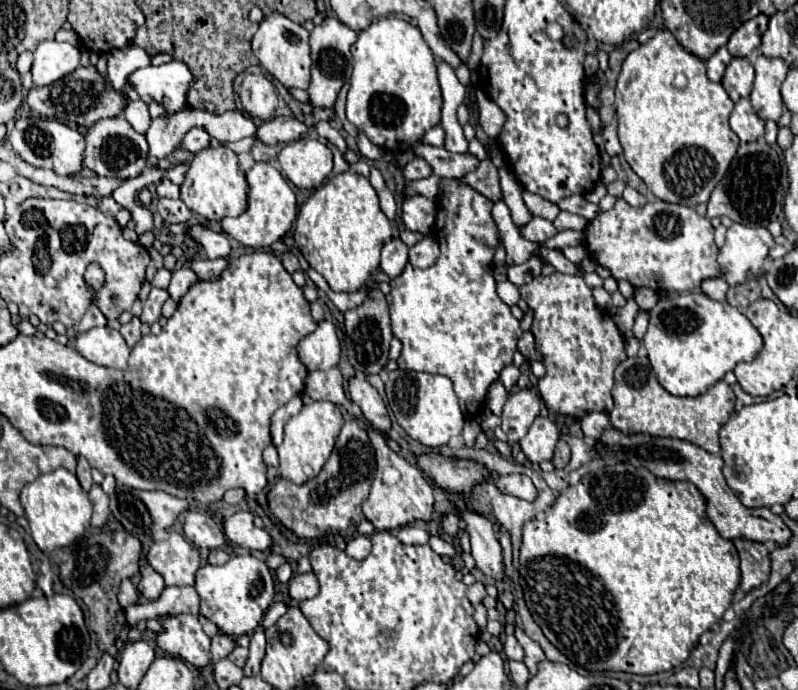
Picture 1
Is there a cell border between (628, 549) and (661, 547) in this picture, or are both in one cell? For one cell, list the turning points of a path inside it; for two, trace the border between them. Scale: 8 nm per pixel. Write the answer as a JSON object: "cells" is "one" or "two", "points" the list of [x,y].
{"cells":"one","points":[[633,561],[662,567],[663,547]]}

